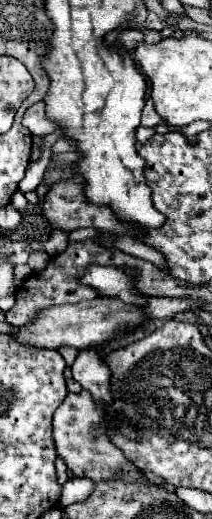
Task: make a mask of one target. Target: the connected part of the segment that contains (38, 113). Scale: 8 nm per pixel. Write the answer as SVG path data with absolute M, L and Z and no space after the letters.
M40 100L34 106L30 106L22 118L22 124L32 132L32 134L40 134L46 136L50 132L56 130L54 120L46 120L46 104Z

